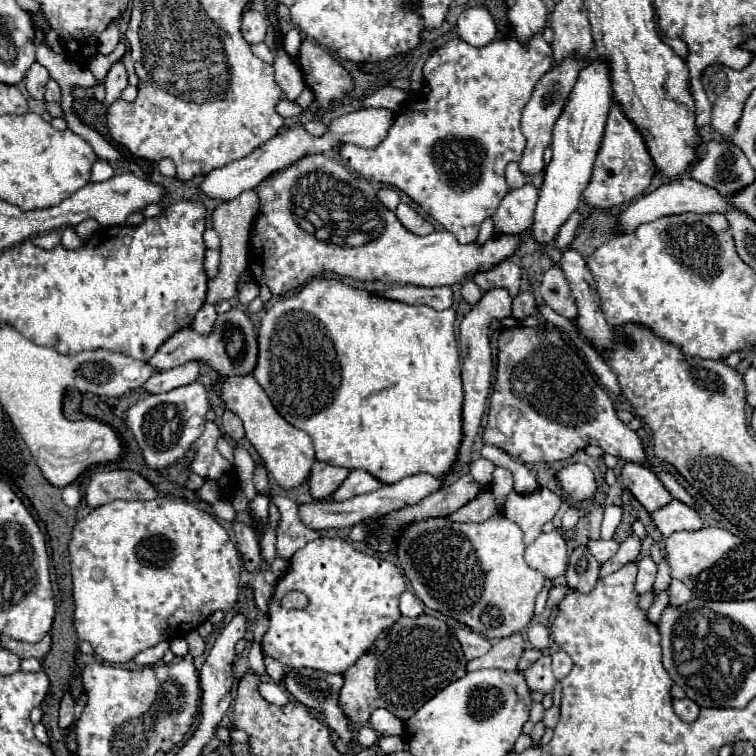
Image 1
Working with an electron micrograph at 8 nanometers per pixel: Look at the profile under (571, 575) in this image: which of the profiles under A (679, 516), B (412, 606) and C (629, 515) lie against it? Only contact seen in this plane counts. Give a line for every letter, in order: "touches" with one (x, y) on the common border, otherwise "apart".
A: apart
B: apart
C: apart

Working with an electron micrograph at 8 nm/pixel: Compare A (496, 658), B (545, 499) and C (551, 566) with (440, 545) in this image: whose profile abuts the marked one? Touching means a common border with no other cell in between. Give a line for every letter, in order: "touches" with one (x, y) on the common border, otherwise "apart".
A: touches (506, 636)
B: touches (516, 524)
C: touches (532, 567)

